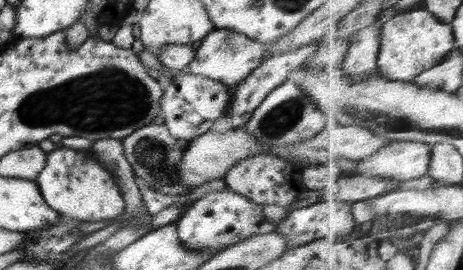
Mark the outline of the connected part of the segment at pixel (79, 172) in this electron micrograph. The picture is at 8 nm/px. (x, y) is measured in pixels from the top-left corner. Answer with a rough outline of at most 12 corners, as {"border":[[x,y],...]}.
{"border":[[91,150],[47,153],[35,181],[68,221],[109,220],[126,208]]}

